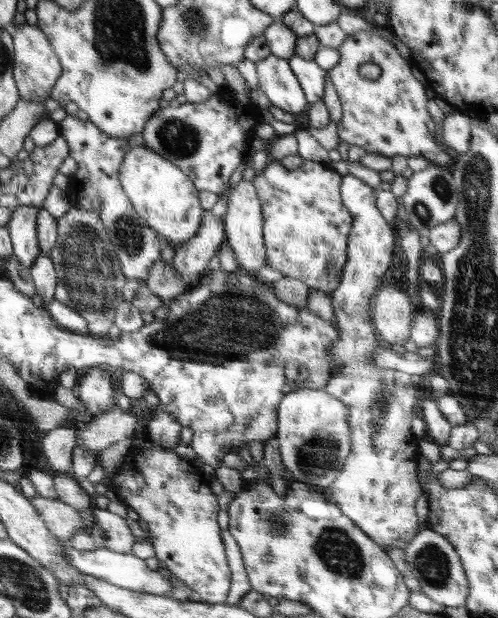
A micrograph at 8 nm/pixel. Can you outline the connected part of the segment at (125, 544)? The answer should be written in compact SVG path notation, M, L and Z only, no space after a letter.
M96 509L96 523L105 533L105 548L113 552L130 553L137 538L132 534L123 517L110 512L109 509Z

